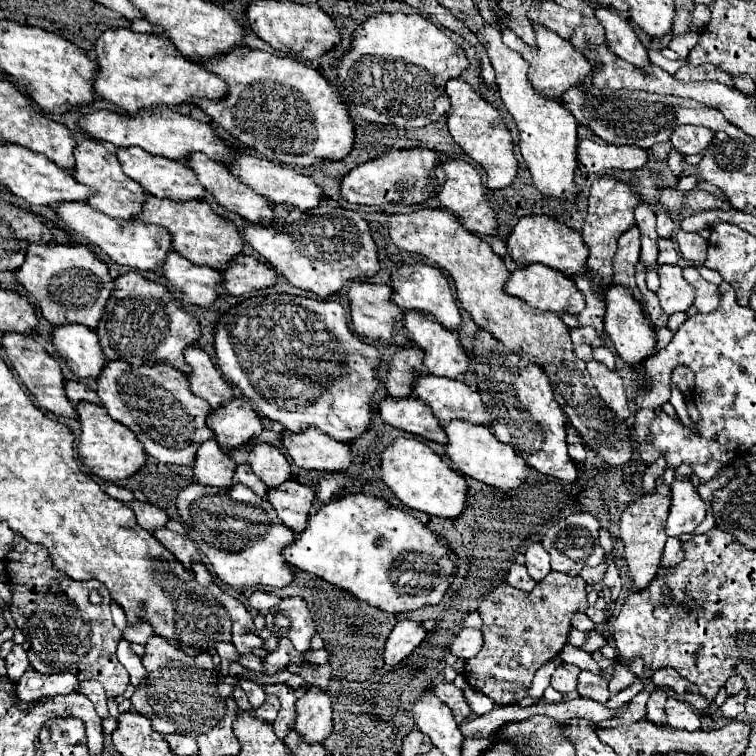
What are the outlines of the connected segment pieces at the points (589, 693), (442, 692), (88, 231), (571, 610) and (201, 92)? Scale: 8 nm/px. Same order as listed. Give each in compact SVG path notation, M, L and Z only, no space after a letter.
M581 672L579 682L577 682L577 692L579 696L587 696L591 700L597 700L605 704L609 700L609 690L607 690L607 680L603 676L595 676L591 672Z
M443 682L443 684L437 684L437 686L431 686L431 692L435 692L435 696L451 708L457 724L465 722L471 716L471 708L467 706L467 702L463 698L463 692L455 684Z
M77 202L57 204L55 212L63 218L63 222L71 230L75 230L77 234L91 240L93 246L101 248L117 264L123 264L123 266L129 266L135 270L153 272L163 266L167 254L171 252L171 234L163 226L145 224L141 220L129 220L129 222L115 220L115 218L109 218L107 214L101 214L99 210L93 210L89 204L77 204Z
M551 572L533 592L525 594L507 582L501 582L479 606L483 618L485 644L477 656L465 662L465 674L471 688L489 696L495 704L517 704L527 696L533 674L549 660L553 660L567 642L571 630L571 616L587 610L585 580Z
M109 28L95 44L99 74L95 94L125 108L129 114L153 106L195 104L199 100L221 100L227 94L225 82L201 64L185 58L163 34L137 34L131 28Z

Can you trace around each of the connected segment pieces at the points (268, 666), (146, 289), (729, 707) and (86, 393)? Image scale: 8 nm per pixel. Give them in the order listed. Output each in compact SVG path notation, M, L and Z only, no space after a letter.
M279 638L279 648L275 652L267 654L265 658L261 658L261 662L263 662L263 674L271 676L277 670L285 668L289 662L305 664L305 658L303 658L303 654L297 654L297 650L289 642L289 638Z
M127 272L115 280L115 292L95 332L107 360L123 360L133 366L165 362L181 372L189 372L189 364L183 358L185 348L201 338L197 316L185 312L167 286L151 282L137 272Z
M741 690L741 694L729 696L729 698L725 700L725 704L721 706L723 716L735 718L739 712L743 712L743 708L745 708L745 700L747 700L747 698L749 698L749 690Z
M65 382L65 390L69 396L69 402L73 406L77 406L79 402L91 402L91 404L101 404L101 400L97 398L95 390L91 390L87 384L83 382Z

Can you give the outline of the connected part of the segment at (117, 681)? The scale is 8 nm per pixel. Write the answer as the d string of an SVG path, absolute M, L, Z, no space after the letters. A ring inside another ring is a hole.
M3 558L3 562L13 592L9 610L25 636L21 646L29 656L31 668L39 674L69 672L79 680L97 680L105 686L109 698L122 695L130 681L127 670L115 656L115 648L123 634L111 620L111 596L107 586L97 580L75 582L67 574L61 574L51 558ZM91 590L101 594L101 604L93 606L89 602Z

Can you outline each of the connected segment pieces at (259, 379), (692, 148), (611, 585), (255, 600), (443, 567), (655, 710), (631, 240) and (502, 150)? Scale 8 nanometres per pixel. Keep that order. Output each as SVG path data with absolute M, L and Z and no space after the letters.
M283 294L253 296L221 316L215 330L215 352L225 378L251 400L261 416L283 424L289 432L305 432L317 426L337 442L353 442L369 430L381 352L351 332L345 308L339 302Z
M677 126L671 134L673 146L681 154L701 154L713 140L713 132L703 126Z
M607 558L607 564L609 564L609 568L607 568L607 574L603 578L603 584L611 590L611 602L615 602L619 592L621 592L621 578L619 578L619 570L611 558Z
M253 592L251 596L249 596L249 606L251 608L255 608L255 610L271 610L271 608L275 608L277 604L281 602L281 598L279 596L275 596L275 594L269 594L269 592Z
M349 494L341 500L321 506L313 516L309 516L309 526L299 538L283 550L285 560L309 574L333 582L335 588L341 588L355 596L357 600L367 602L389 614L413 612L423 606L435 606L443 600L449 590L449 578L453 576L453 560L449 558L451 546L437 532L421 524L409 512L391 506L387 500L375 494Z
M657 688L647 702L647 720L649 722L659 722L659 724L667 722L665 702L667 702L667 694L661 688Z
M633 226L619 238L617 254L613 260L613 282L621 286L629 286L637 300L641 300L641 292L635 284L635 266L639 262L639 248L641 248L639 232L637 226Z
M463 78L449 80L445 84L447 96L451 100L451 110L449 110L449 132L453 140L465 150L467 156L471 156L477 164L487 174L487 188L497 190L497 188L507 188L513 178L517 176L517 158L513 154L513 138L507 122L501 118L497 108L493 108L473 86L469 86Z

